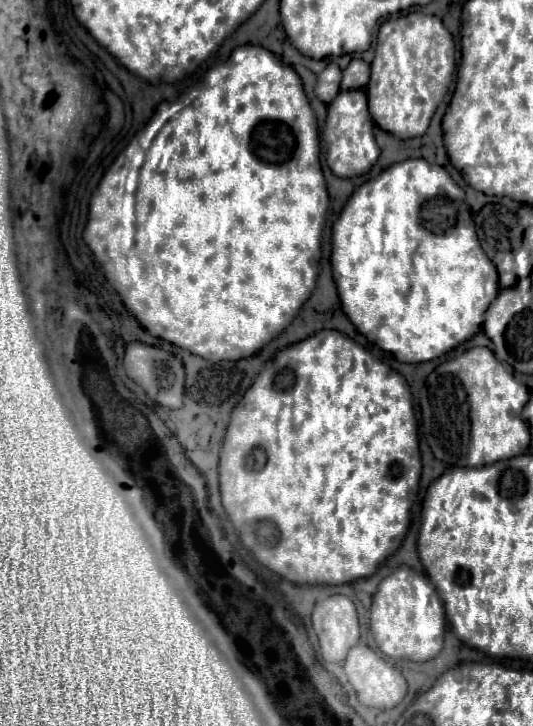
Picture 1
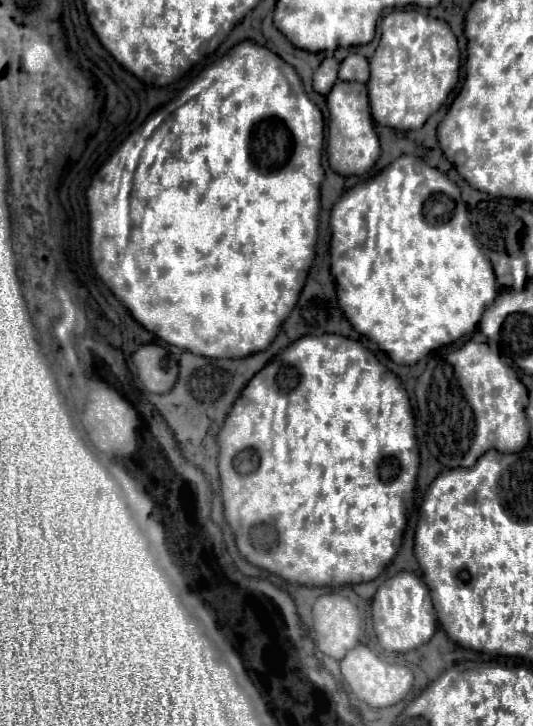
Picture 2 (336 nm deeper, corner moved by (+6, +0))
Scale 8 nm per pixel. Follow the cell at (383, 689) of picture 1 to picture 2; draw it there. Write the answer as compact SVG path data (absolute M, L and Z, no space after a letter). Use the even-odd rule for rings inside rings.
M365 644L353 648L353 652L349 652L349 656L341 660L341 674L351 686L351 692L371 708L387 708L401 702L413 684L413 672L407 666L389 664L381 660Z

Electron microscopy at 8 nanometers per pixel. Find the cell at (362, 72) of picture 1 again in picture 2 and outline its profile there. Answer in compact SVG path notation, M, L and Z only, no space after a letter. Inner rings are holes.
M349 54L339 68L339 80L355 80L355 82L367 82L369 80L369 62L361 54Z

